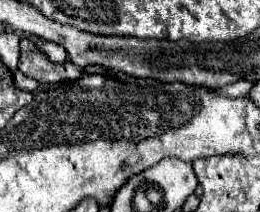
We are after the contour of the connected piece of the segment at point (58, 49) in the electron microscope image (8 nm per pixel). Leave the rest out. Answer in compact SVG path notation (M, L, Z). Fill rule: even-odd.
M45 41L45 43L39 43L39 49L53 61L53 63L63 63L67 61L67 53L61 45L55 45L53 41Z

